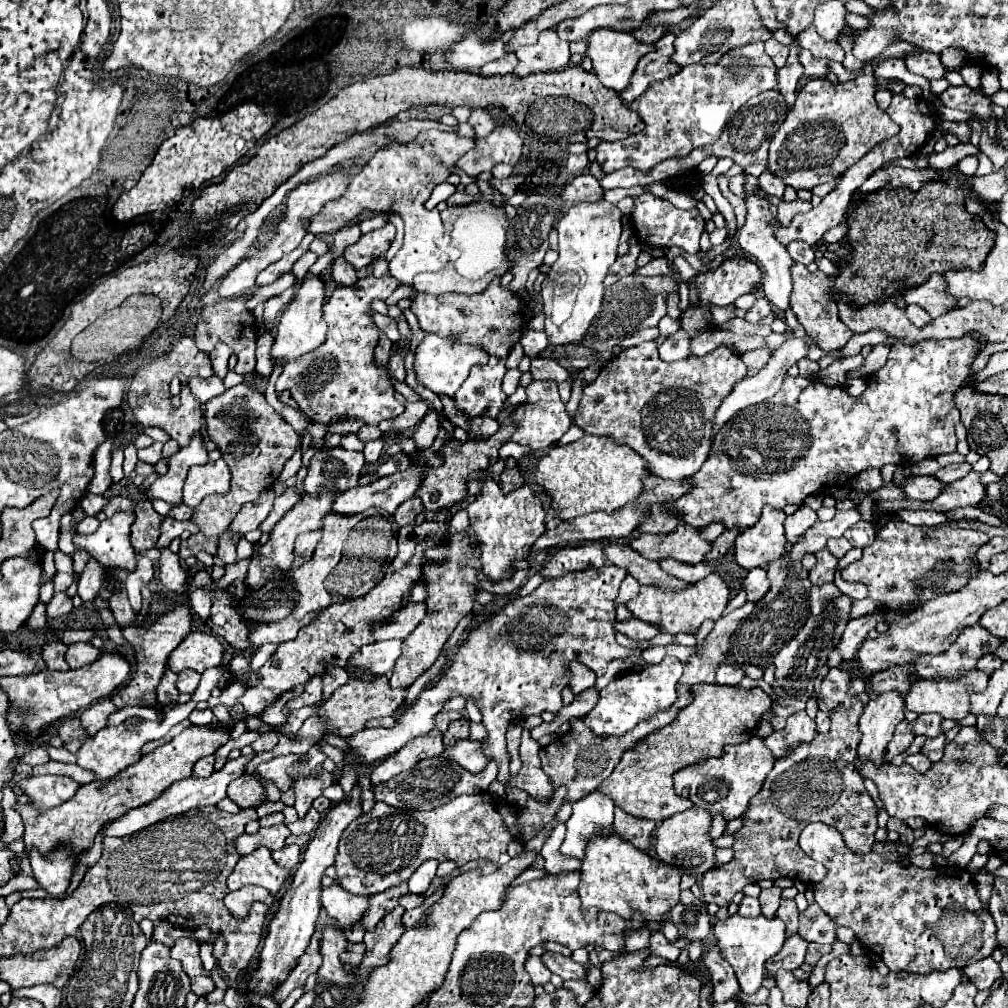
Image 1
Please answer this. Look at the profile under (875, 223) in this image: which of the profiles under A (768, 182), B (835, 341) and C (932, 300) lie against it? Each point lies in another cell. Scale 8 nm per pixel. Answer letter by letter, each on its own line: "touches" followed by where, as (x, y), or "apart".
A: apart
B: touches (833, 287)
C: touches (922, 282)

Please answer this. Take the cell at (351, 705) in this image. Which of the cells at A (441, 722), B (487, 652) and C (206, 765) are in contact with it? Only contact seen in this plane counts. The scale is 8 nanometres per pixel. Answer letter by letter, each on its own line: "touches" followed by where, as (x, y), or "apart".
A: apart
B: touches (356, 732)
C: apart

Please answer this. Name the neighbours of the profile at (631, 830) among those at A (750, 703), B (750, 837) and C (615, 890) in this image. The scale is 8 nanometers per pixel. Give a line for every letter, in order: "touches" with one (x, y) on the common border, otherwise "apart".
A: touches (635, 815)
B: apart
C: touches (629, 841)

